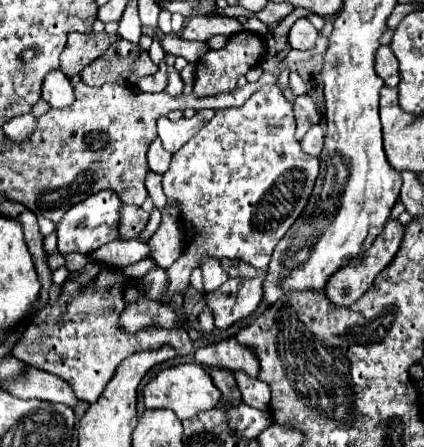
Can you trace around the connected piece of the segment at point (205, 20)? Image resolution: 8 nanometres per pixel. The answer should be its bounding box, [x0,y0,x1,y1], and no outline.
[181,15,243,41]

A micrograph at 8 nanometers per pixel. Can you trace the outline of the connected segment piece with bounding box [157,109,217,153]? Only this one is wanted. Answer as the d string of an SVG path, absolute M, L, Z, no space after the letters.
M199 109L191 119L179 119L179 121L169 121L167 117L161 117L157 121L157 133L163 141L165 151L175 153L181 145L185 145L205 123L209 123L215 117L215 109Z

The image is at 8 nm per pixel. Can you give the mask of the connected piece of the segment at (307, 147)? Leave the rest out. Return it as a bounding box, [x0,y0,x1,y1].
[301,125,323,157]

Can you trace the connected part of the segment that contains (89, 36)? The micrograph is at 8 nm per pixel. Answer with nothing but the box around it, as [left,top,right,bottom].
[61,33,119,79]

